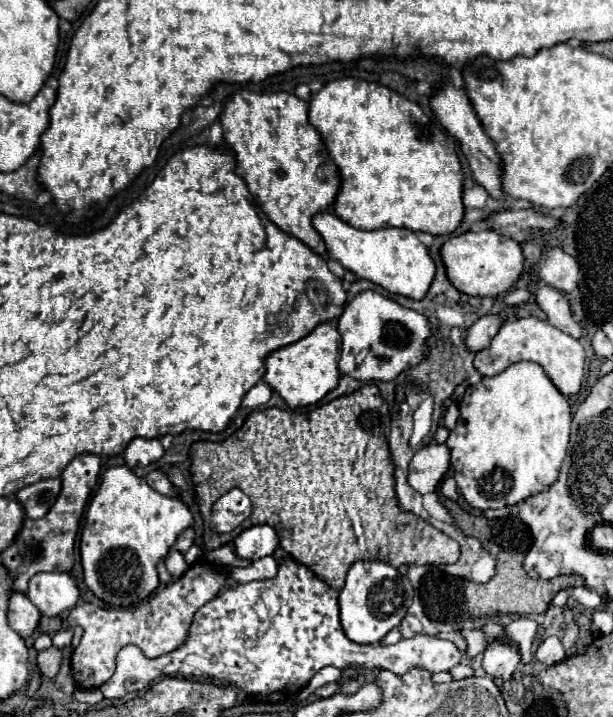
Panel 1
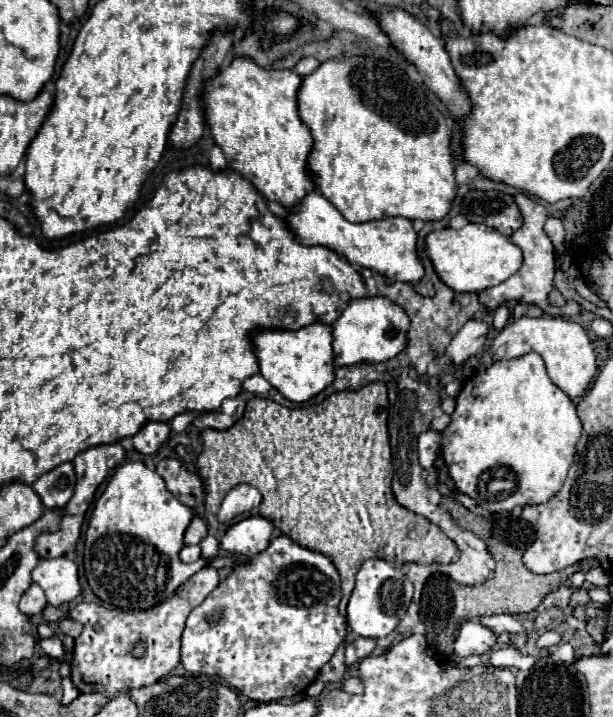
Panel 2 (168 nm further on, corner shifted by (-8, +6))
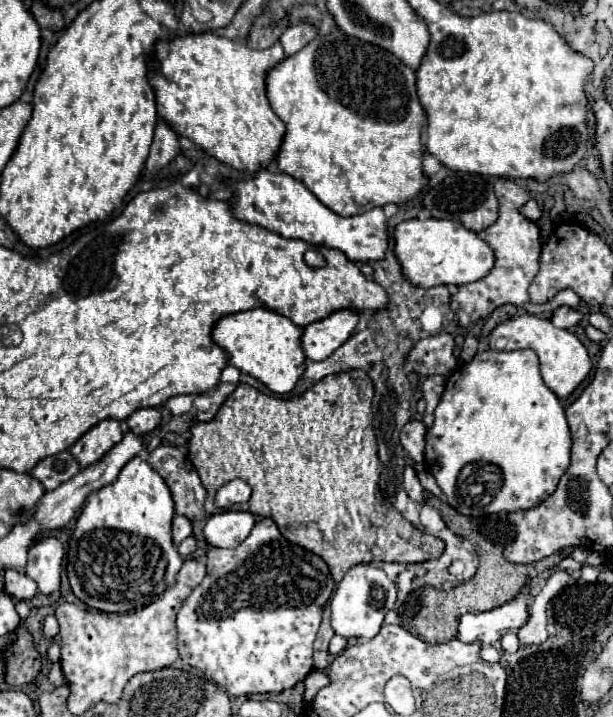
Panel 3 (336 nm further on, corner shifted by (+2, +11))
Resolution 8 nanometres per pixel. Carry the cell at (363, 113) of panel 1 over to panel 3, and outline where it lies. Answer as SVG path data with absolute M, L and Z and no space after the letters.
M348 34L314 38L298 54L268 72L266 90L272 110L286 124L286 136L276 164L300 180L336 214L358 216L386 204L404 204L414 200L428 184L428 176L422 170L422 128L426 124L426 112L416 94L416 72L406 68L392 52Z

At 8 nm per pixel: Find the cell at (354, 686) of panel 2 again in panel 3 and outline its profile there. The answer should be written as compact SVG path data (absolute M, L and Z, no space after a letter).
M312 670L306 680L304 680L304 686L306 686L306 692L304 692L304 700L312 700L316 696L316 692L324 686L330 684L330 678L326 672L320 672L320 670Z

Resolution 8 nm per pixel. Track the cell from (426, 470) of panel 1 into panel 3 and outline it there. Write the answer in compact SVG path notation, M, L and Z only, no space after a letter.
M410 420L400 432L400 442L414 462L424 460L424 436L426 436L426 426L424 422L418 420Z

